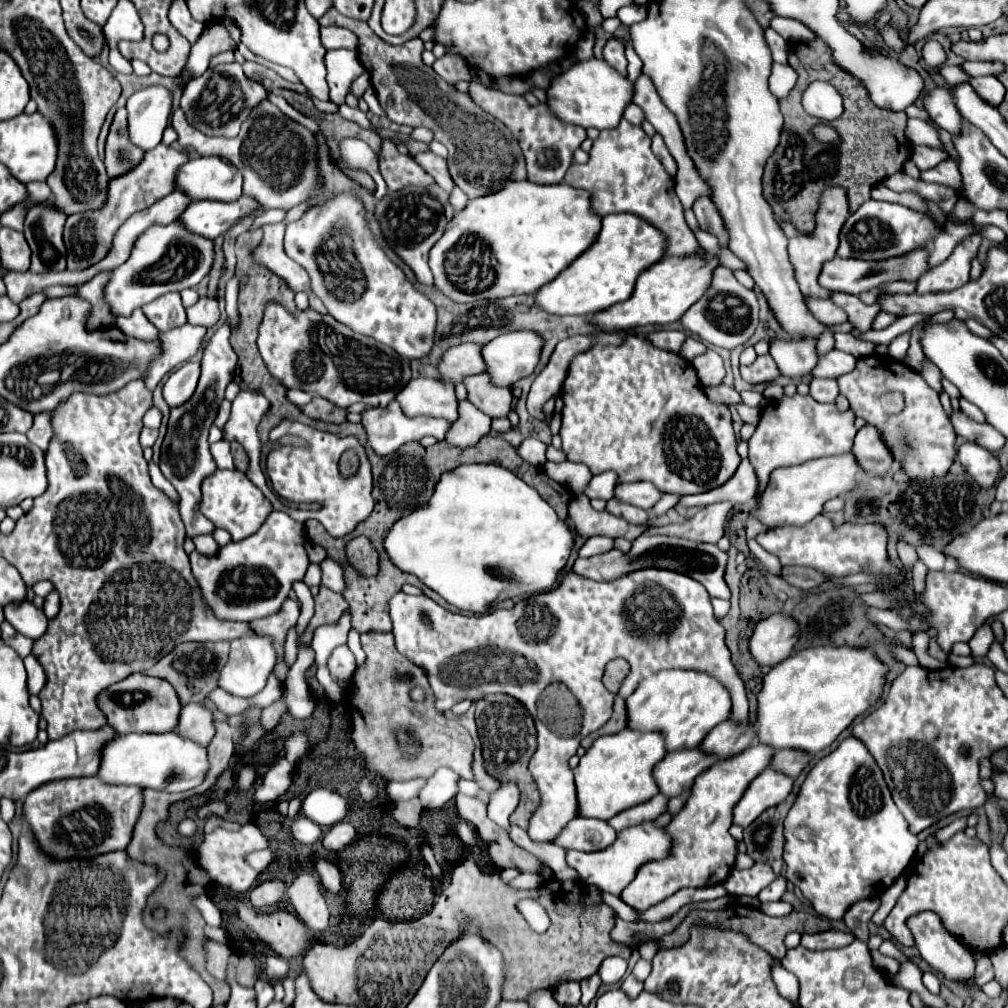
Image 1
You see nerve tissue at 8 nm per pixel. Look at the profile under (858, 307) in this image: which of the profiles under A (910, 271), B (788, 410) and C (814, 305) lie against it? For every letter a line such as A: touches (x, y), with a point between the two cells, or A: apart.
A: touches (845, 291)
B: apart
C: touches (840, 307)

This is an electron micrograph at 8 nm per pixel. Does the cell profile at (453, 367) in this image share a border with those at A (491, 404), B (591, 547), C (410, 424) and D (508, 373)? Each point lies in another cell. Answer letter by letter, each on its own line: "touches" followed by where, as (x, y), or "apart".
A: touches (471, 374)
B: apart
C: apart
D: touches (482, 359)

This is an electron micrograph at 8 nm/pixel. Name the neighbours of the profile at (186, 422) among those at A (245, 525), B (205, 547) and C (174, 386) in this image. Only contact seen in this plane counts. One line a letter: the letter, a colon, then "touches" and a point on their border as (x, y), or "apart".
A: touches (201, 497)
B: touches (202, 534)
C: touches (194, 390)

